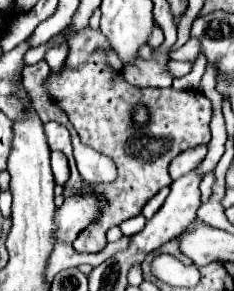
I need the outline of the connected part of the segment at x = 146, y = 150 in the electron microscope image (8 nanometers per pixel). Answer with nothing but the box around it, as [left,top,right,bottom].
[46,29,212,253]

